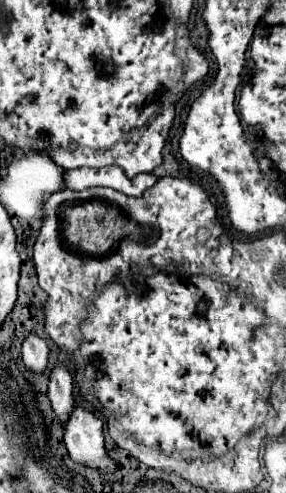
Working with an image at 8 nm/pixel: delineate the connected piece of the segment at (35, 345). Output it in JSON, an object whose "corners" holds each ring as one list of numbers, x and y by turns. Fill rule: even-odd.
{"corners":[[31,333,23,341,21,359,23,359,23,363,27,365,27,369,31,373,43,373,47,369,47,355,49,355,49,347,41,337]]}

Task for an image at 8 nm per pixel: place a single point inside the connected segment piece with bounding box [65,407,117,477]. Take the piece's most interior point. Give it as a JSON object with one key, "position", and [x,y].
{"position":[83,436]}

